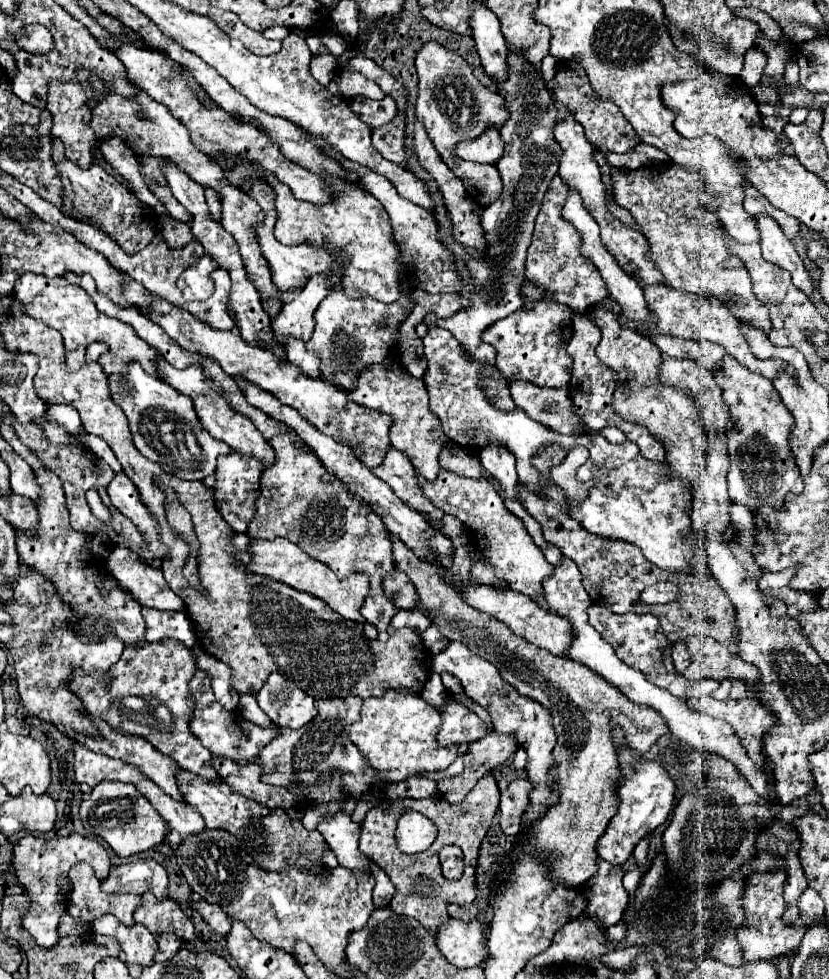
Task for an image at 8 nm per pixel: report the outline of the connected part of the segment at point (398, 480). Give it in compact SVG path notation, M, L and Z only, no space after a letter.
M388 448L382 464L372 468L374 474L378 478L382 478L392 490L394 494L398 494L398 498L402 498L402 502L406 502L410 508L428 514L430 518L438 518L438 514L444 514L442 510L438 510L424 494L422 490L418 490L418 482L414 482L414 466L410 464L410 460L406 458L406 454L402 454L396 448Z

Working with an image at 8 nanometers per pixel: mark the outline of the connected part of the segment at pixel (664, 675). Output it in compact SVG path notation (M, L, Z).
M598 604L590 606L588 616L590 616L588 618L590 626L594 626L594 630L598 630L602 634L602 638L612 642L618 658L622 658L622 662L626 662L634 670L640 670L642 674L646 674L646 678L650 678L650 682L654 682L656 686L662 686L662 688L670 690L672 694L684 696L684 698L710 694L708 682L688 682L686 678L680 680L680 676L676 674L674 664L672 664L672 642L664 636L656 616L652 616L652 614L614 614L608 608L598 606Z

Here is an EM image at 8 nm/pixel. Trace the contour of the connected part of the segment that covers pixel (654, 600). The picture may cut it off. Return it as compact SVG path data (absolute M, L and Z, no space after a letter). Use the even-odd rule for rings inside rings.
M656 582L654 586L640 592L640 600L646 604L670 604L676 602L680 596L680 590L672 582Z

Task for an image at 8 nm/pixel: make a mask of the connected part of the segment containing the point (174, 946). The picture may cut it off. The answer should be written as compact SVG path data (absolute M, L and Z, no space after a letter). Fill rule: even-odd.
M164 932L158 936L158 954L156 954L156 962L164 962L168 960L172 954L178 952L178 948L182 946L182 940L178 936L174 936L172 932Z

